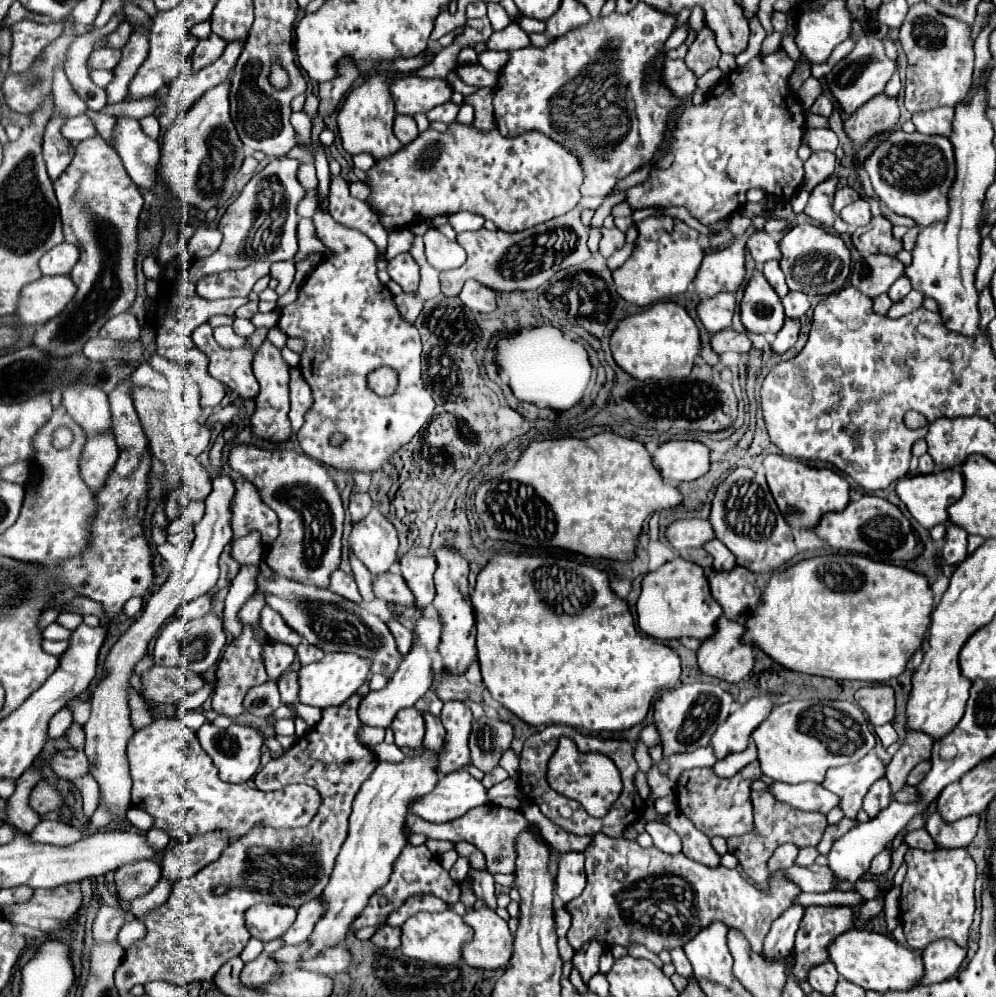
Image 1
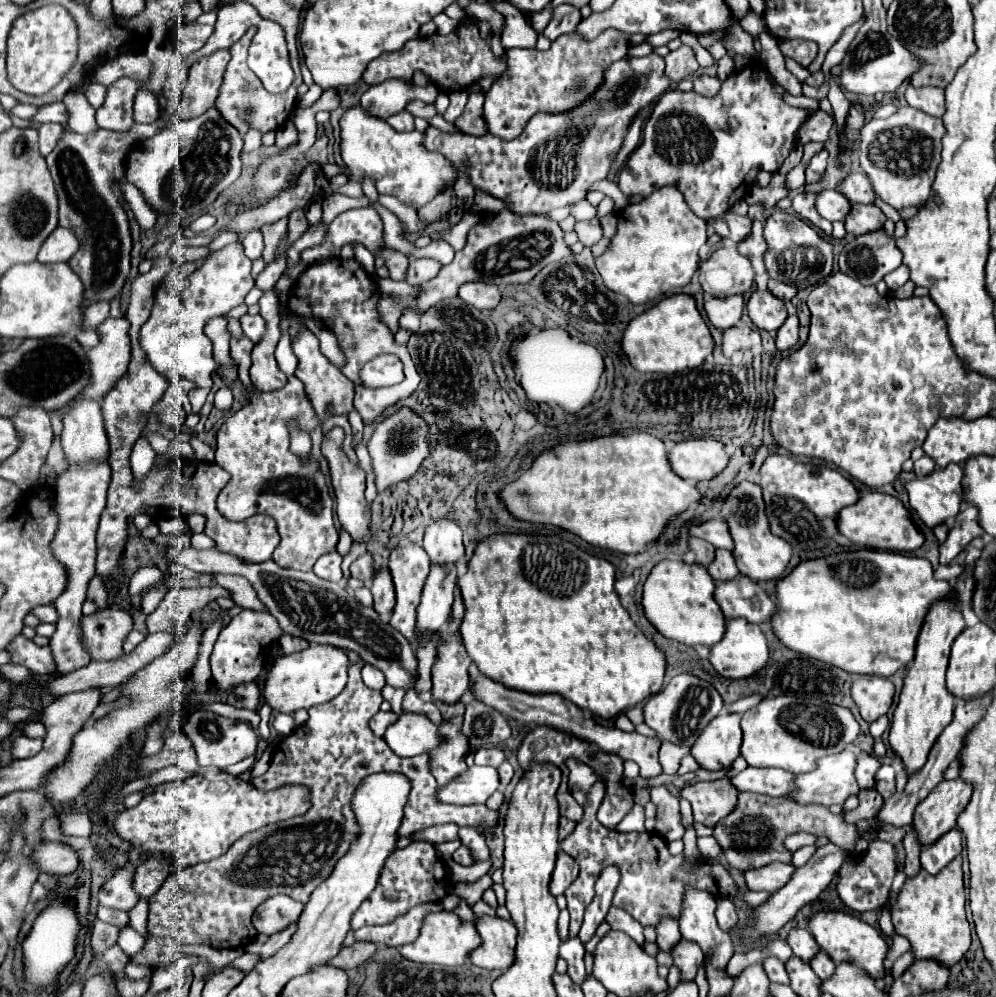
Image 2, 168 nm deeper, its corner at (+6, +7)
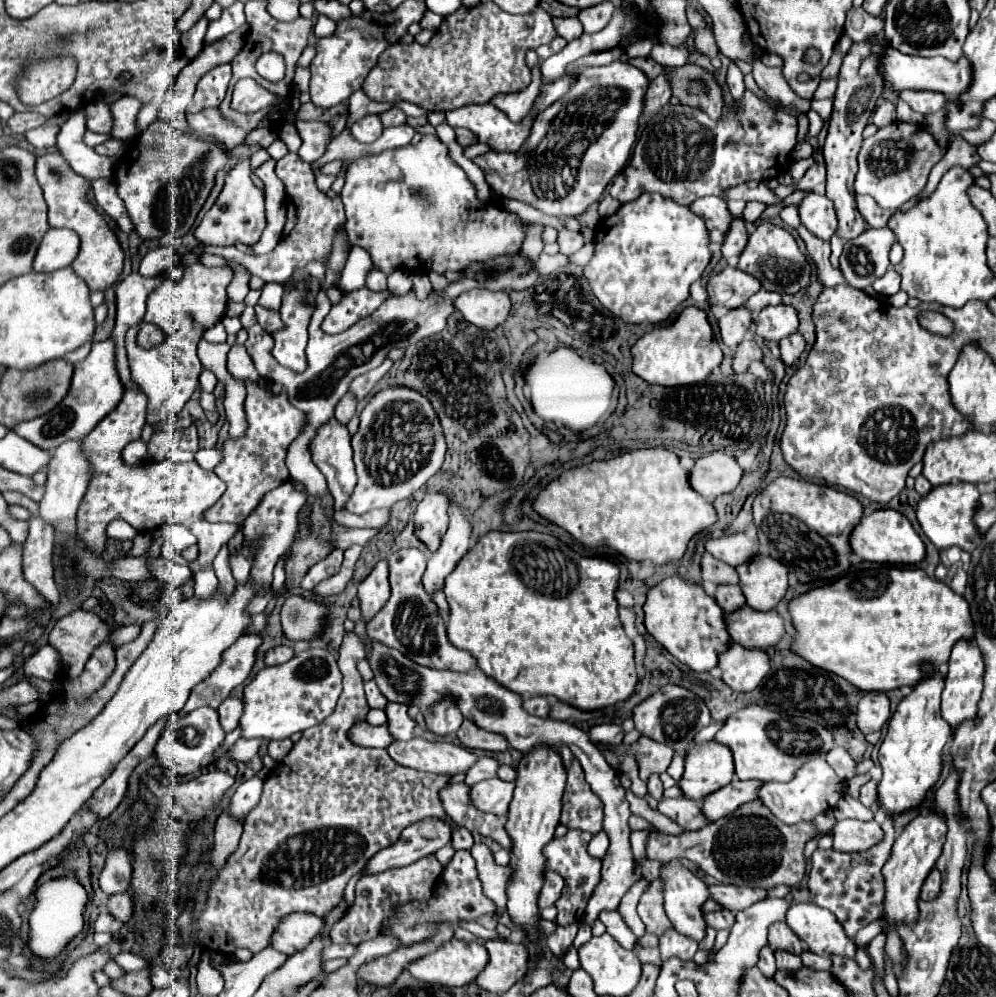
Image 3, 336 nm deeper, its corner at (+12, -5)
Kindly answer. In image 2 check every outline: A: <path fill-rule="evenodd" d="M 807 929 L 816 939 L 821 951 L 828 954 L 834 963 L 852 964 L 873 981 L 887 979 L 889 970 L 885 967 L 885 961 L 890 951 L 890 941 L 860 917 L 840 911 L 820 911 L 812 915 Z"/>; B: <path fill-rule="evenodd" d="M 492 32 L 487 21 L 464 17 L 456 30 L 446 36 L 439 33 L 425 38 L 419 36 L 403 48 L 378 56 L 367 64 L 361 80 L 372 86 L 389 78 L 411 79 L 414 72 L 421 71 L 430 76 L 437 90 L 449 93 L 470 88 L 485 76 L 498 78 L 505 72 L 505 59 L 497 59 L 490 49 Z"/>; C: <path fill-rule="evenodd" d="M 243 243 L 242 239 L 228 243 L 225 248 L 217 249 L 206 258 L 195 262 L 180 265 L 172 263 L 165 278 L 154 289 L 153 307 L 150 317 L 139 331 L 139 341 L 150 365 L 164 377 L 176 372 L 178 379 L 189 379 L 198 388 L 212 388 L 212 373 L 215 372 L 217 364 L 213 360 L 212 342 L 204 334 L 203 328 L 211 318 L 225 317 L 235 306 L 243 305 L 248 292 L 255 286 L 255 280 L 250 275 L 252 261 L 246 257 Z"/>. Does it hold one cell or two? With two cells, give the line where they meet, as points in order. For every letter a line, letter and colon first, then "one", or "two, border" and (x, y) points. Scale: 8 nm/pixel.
A: one
B: one
C: one

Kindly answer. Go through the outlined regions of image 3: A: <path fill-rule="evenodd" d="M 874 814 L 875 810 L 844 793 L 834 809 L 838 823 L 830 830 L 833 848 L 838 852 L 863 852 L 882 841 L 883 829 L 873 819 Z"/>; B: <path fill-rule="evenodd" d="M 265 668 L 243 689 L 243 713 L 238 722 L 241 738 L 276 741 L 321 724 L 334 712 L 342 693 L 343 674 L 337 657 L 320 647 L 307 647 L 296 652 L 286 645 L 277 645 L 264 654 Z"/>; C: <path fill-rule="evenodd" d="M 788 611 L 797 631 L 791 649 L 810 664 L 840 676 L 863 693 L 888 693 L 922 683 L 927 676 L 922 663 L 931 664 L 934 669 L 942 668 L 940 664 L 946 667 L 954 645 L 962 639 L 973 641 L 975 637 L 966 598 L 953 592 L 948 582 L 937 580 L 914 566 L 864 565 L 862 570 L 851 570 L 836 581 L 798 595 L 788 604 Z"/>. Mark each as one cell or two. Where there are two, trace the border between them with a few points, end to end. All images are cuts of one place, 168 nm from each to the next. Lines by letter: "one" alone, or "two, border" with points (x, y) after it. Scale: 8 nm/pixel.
A: two, border (873, 819), (842, 818), (838, 821)
B: two, border (295, 651), (287, 660), (266, 667)
C: one

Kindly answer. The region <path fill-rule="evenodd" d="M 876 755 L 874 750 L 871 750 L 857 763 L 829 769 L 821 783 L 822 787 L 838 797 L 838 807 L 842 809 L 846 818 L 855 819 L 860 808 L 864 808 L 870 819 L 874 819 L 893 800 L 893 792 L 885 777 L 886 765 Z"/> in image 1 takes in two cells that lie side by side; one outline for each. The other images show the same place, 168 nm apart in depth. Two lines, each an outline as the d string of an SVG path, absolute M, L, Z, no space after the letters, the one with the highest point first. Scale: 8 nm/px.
M871 750L857 763L829 769L821 783L822 787L838 797L838 807L846 818L855 819L863 808L863 799L870 786L885 776L886 765L876 755Z
M884 776L882 779L878 779L878 782L875 782L873 786L870 786L870 790L863 799L863 808L870 819L874 819L892 800L893 792L888 779Z

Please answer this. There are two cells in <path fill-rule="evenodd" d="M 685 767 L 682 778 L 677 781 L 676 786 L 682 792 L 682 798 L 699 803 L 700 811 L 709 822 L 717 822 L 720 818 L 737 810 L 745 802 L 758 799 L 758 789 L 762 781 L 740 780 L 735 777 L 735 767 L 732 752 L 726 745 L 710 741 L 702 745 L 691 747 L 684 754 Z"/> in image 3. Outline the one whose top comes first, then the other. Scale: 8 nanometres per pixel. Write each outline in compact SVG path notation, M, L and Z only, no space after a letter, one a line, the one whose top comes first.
M710 741L691 747L684 754L685 767L676 786L682 798L701 803L702 800L727 786L735 777L732 752L726 745Z
M732 779L730 784L712 792L699 803L700 811L709 822L717 822L720 818L737 810L745 802L758 799L758 789L762 781Z

